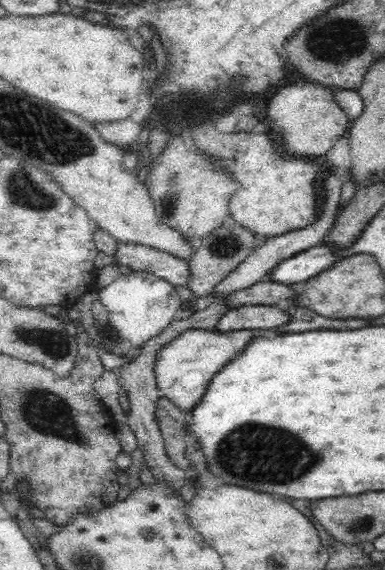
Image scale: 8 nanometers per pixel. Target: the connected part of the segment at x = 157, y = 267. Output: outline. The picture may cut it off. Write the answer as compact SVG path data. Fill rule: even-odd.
M117 241L117 248L113 254L112 258L116 264L126 264L133 271L156 274L174 285L186 285L189 278L187 261L163 250Z

